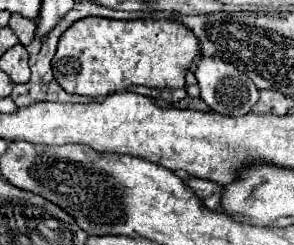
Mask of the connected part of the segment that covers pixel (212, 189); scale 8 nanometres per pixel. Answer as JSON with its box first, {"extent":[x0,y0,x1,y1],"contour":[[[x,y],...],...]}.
{"extent":[186,177,224,211],"contour":[[[190,177],[186,181],[188,187],[192,187],[200,199],[204,199],[206,207],[212,209],[212,211],[222,211],[222,191],[224,187],[220,183],[214,183],[214,181],[206,181],[206,179],[196,179],[196,177]]]}

